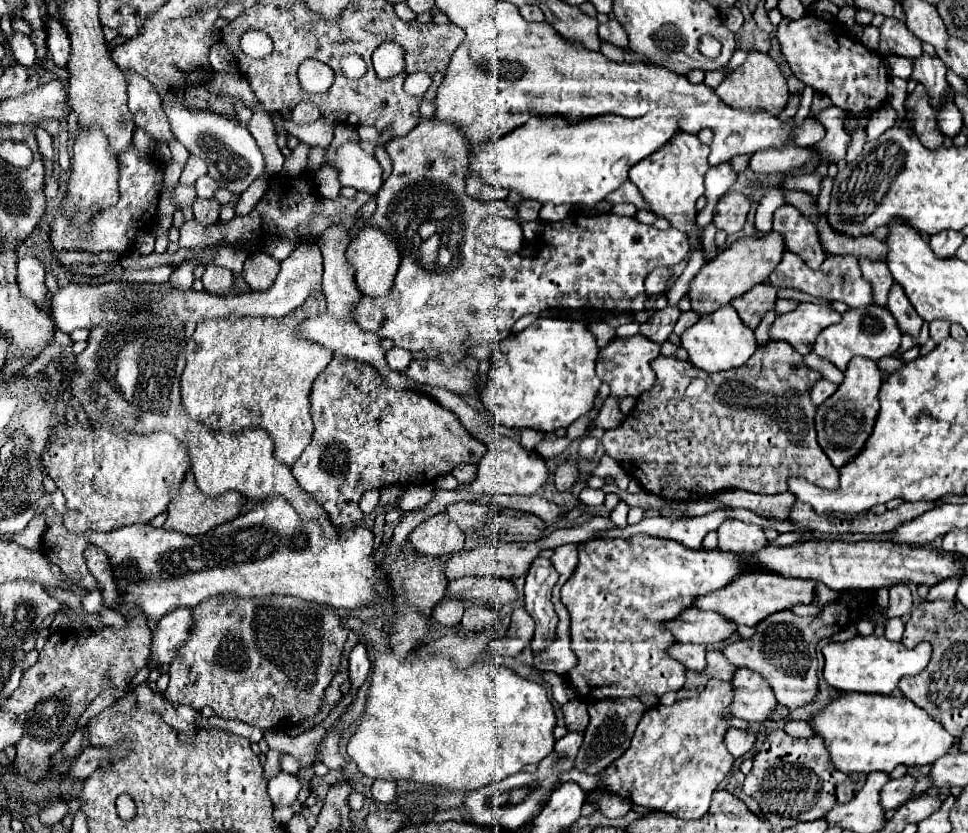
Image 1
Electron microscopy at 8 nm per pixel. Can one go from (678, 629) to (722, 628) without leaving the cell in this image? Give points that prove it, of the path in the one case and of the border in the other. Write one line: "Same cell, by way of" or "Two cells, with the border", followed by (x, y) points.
Same cell, by way of (700, 626)

